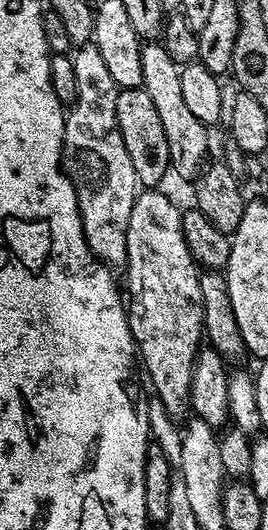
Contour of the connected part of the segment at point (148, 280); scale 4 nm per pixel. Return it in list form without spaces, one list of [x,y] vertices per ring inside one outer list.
[[[161,191],[138,192],[131,207],[131,219],[127,223],[127,259],[123,266],[125,281],[129,284],[127,312],[133,344],[144,372],[145,369],[149,372],[149,381],[153,384],[152,392],[161,400],[163,407],[167,407],[167,411],[174,419],[181,419],[191,409],[192,371],[197,351],[203,345],[205,332],[201,273],[183,239],[182,210],[177,209],[176,203],[167,194],[157,192]]]

